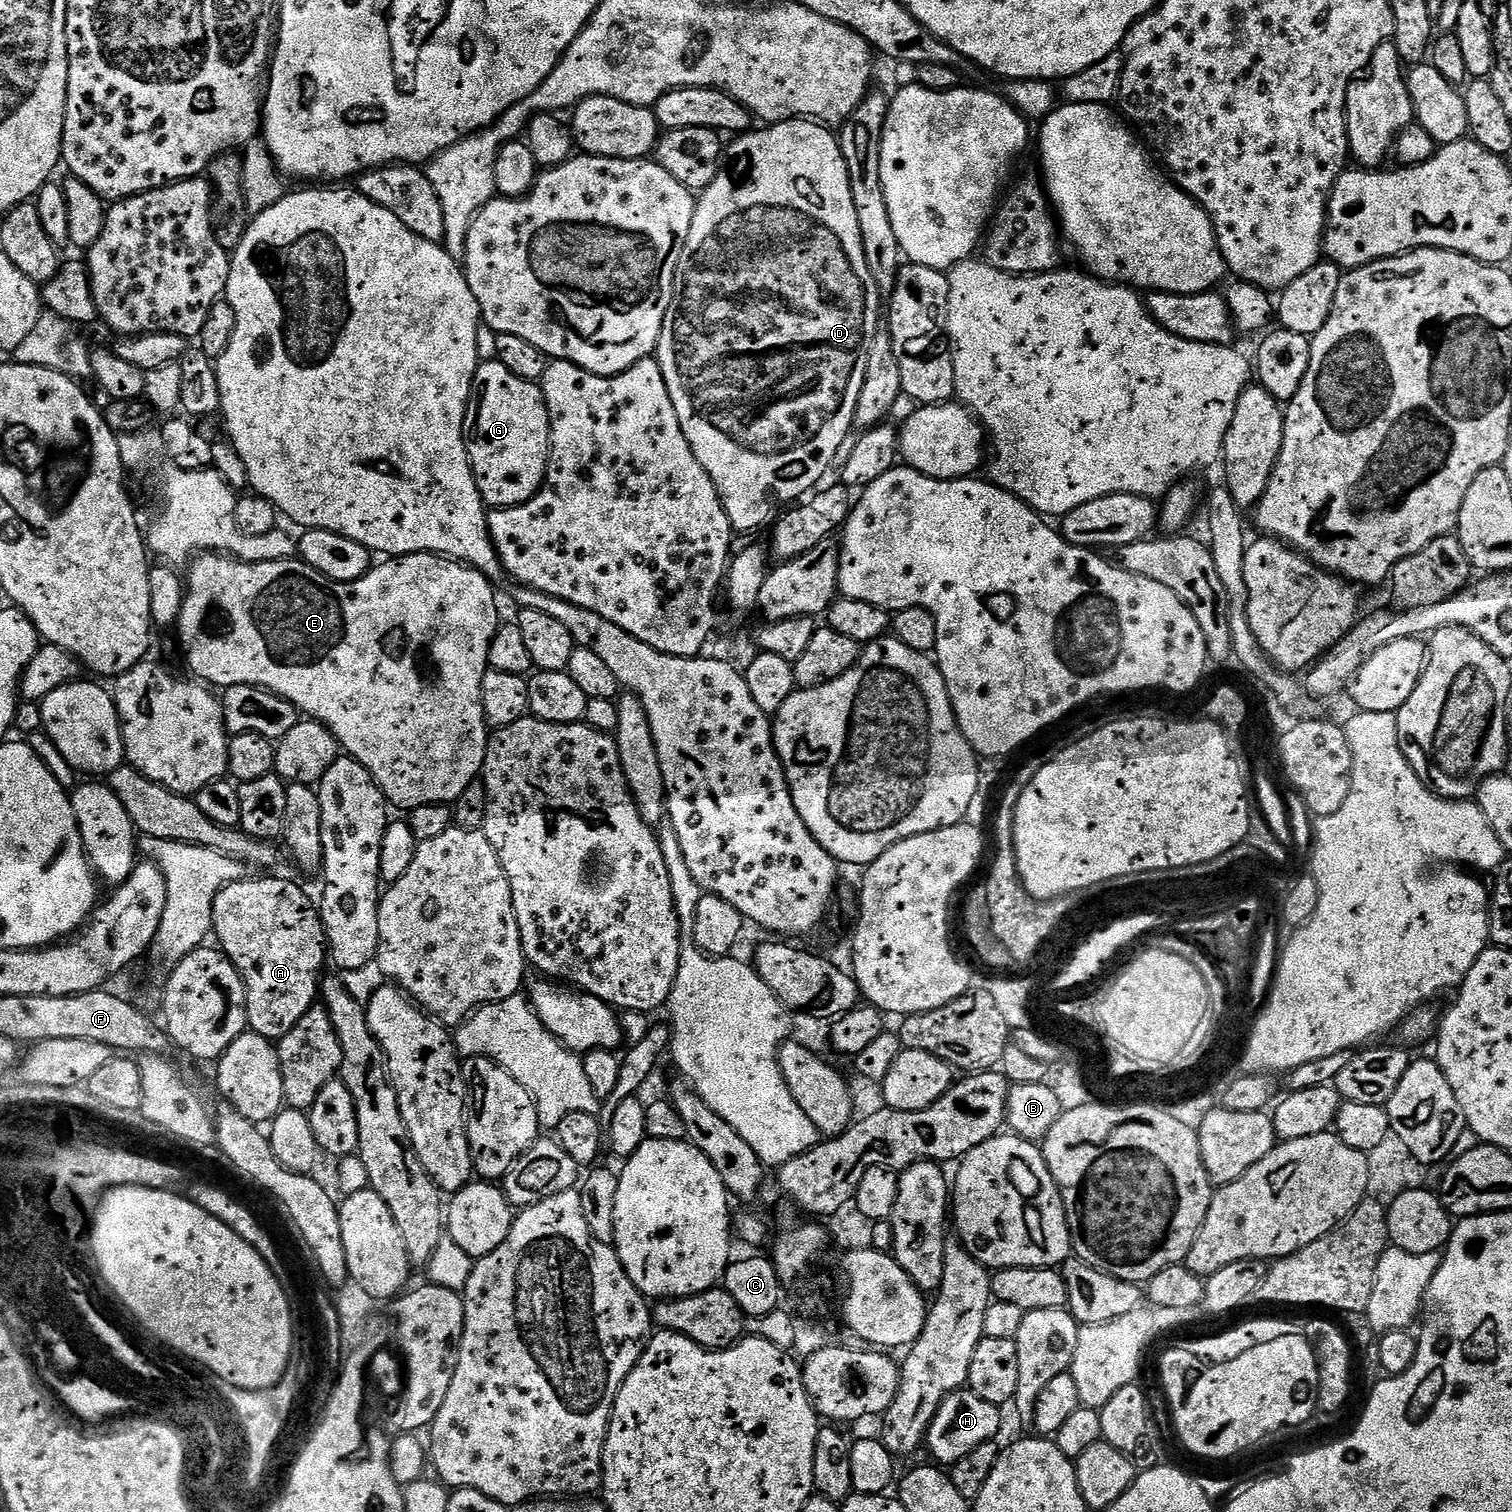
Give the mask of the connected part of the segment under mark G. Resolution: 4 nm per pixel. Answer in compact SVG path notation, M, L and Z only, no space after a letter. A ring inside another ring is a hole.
M497 359L483 361L468 399L464 441L480 497L489 509L516 508L539 492L548 471L551 438L543 387L510 374Z

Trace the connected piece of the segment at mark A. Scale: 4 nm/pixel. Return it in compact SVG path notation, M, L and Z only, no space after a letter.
M264 874L261 880L251 880L245 878L228 884L218 894L218 898L214 898L214 910L212 911L212 932L214 933L215 943L221 952L227 956L229 962L238 970L238 974L244 983L244 996L248 999L248 1028L253 1032L262 1034L262 1038L279 1042L286 1034L290 1034L290 1030L294 1030L294 1026L298 1026L298 1022L305 1016L309 1010L317 1003L318 993L322 988L322 975L320 971L324 968L324 960L326 964L326 941L324 939L324 923L320 921L320 909L312 900L295 884L292 880L279 880L276 876L268 876L272 874Z

